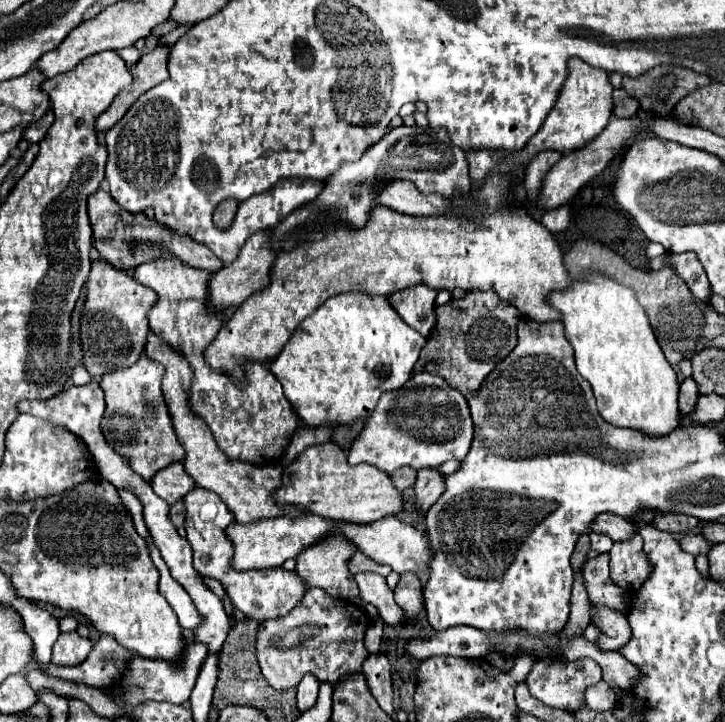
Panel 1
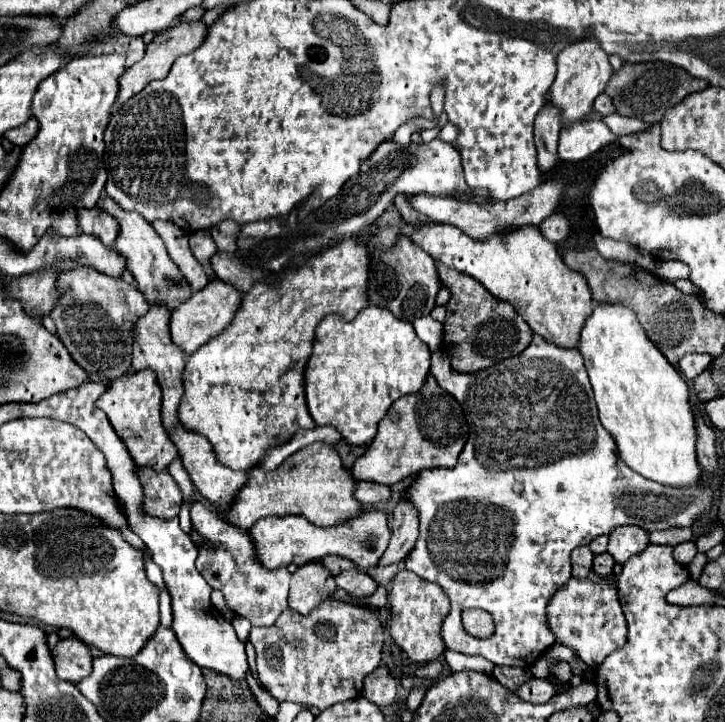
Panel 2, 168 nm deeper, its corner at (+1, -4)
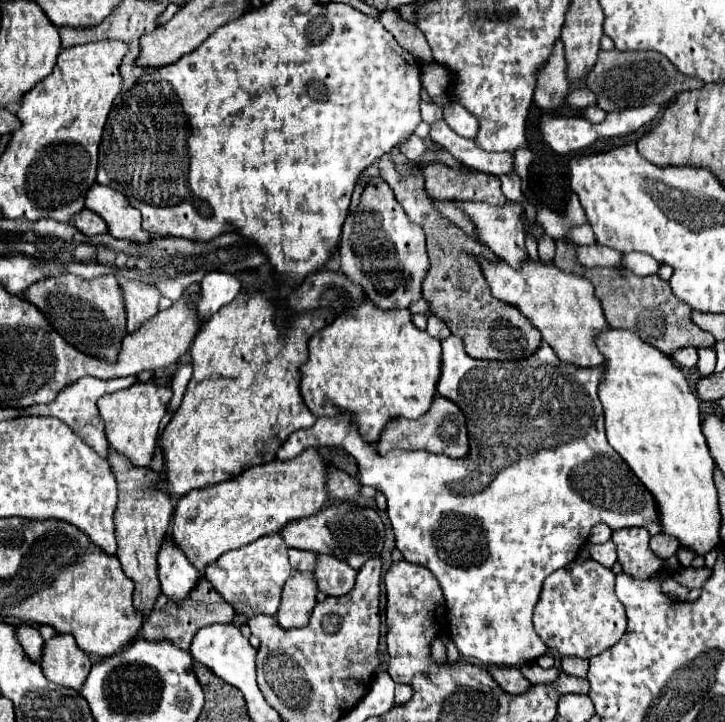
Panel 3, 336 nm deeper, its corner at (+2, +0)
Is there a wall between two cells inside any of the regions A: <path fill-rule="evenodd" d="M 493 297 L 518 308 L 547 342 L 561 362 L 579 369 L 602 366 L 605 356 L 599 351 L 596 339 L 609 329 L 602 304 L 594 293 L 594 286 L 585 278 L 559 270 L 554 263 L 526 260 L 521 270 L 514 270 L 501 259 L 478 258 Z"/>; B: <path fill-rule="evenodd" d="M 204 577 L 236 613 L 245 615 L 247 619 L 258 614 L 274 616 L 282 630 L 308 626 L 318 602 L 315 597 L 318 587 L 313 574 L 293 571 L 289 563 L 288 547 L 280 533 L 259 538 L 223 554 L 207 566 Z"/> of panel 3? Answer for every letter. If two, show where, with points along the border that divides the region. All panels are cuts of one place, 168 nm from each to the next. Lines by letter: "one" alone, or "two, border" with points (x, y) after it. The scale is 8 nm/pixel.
A: one
B: two, border (293, 571), (281, 587), (280, 601), (277, 604), (274, 615)

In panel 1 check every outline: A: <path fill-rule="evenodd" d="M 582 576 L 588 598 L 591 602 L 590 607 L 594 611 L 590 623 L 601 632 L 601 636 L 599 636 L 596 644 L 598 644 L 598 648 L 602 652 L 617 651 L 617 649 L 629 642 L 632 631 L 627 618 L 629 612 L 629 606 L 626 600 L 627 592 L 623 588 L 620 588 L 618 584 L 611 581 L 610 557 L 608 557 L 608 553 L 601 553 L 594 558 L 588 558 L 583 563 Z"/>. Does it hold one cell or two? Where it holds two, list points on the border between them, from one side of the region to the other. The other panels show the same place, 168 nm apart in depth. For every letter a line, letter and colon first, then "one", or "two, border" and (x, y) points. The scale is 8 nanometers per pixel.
A: two, border (591, 603), (605, 604), (626, 615)

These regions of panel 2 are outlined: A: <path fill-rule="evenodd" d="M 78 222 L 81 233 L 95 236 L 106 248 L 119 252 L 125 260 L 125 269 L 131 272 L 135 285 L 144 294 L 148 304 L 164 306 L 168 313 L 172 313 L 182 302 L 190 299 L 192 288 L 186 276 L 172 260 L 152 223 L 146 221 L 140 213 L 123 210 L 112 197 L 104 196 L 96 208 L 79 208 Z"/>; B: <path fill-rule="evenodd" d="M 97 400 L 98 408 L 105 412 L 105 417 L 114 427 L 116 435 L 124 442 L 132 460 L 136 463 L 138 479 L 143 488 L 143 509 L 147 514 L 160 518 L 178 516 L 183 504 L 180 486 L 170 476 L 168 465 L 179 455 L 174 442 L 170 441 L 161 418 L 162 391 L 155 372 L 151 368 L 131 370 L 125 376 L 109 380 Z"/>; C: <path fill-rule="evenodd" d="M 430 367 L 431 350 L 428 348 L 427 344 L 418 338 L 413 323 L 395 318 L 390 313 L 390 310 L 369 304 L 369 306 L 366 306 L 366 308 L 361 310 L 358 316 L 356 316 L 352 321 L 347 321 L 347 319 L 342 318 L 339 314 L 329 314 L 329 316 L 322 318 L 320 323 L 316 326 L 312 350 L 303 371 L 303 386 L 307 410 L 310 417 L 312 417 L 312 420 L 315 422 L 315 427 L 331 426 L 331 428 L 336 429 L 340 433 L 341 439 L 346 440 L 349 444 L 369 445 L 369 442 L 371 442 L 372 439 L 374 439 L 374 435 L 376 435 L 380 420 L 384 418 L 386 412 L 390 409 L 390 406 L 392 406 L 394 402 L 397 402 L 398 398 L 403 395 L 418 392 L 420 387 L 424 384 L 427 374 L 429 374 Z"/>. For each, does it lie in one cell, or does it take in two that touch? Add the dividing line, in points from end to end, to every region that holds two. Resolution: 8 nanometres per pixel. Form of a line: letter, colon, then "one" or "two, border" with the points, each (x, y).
A: two, border (96, 207), (101, 207), (110, 212), (119, 224), (119, 232), (113, 244), (114, 248)
B: two, border (137, 468), (150, 466), (158, 471), (161, 469), (166, 470)
C: one

